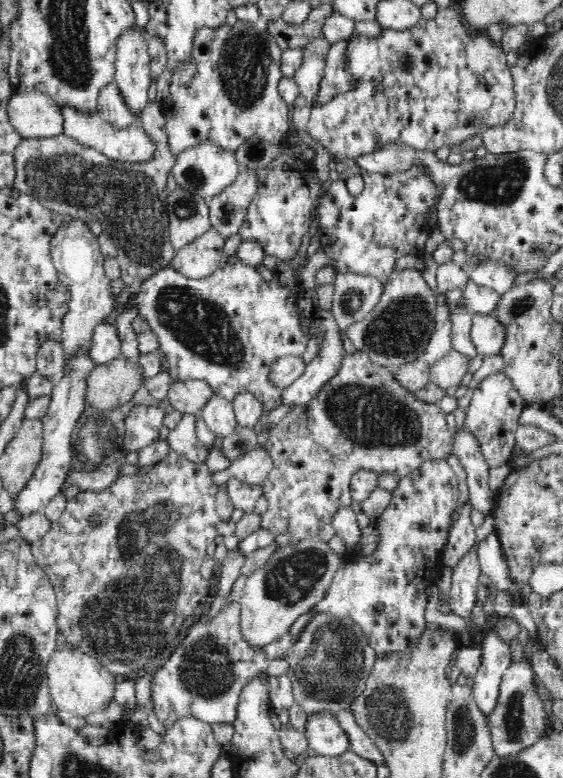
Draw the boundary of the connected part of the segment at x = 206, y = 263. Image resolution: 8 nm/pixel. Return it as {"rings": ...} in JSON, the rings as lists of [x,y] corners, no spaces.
{"rings":[[[211,226],[196,240],[181,248],[172,260],[171,266],[193,279],[209,277],[225,256],[225,239],[221,232]]]}

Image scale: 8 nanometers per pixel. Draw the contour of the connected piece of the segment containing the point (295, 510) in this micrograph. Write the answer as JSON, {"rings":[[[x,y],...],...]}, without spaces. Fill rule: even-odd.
{"rings":[[[341,331],[342,345],[344,345],[344,352],[336,372],[330,377],[318,391],[318,394],[307,402],[302,407],[295,407],[290,413],[286,414],[282,422],[274,425],[269,438],[264,448],[268,451],[270,458],[273,460],[273,467],[266,478],[265,486],[263,487],[263,496],[268,501],[268,510],[262,514],[261,528],[267,529],[280,544],[293,544],[301,542],[303,539],[313,539],[318,537],[320,529],[325,524],[331,524],[332,516],[334,516],[338,508],[342,506],[350,507],[352,496],[350,495],[349,484],[352,475],[355,472],[366,470],[376,472],[378,475],[384,472],[396,474],[396,476],[403,477],[411,473],[415,468],[418,468],[422,462],[430,459],[447,459],[452,453],[453,437],[448,431],[446,424],[446,413],[441,409],[438,403],[424,402],[418,400],[416,394],[410,389],[407,389],[396,379],[394,371],[396,367],[387,367],[386,365],[376,364],[366,352],[360,349],[352,348],[344,336],[344,331]]]}

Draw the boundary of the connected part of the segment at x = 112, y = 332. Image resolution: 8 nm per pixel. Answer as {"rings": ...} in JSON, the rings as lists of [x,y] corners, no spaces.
{"rings":[[[104,323],[94,328],[88,355],[95,365],[103,365],[120,357],[121,342],[117,328]]]}

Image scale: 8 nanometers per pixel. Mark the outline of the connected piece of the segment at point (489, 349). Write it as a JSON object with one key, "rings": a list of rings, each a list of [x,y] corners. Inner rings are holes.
{"rings":[[[472,313],[470,338],[477,350],[477,354],[494,356],[501,352],[504,342],[502,325],[488,313]]]}

